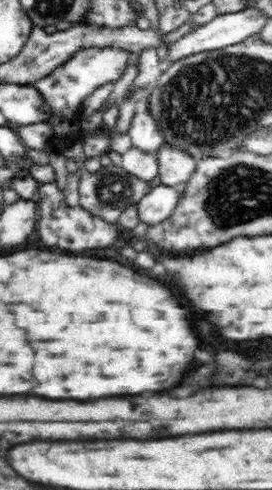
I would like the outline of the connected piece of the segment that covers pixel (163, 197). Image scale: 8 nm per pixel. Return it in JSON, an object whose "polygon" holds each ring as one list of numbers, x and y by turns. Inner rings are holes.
{"polygon":[[167,185,151,188,137,204,139,221,147,223,148,226,153,223,163,222,168,216,171,216,177,202,181,200,181,191,180,187]]}

